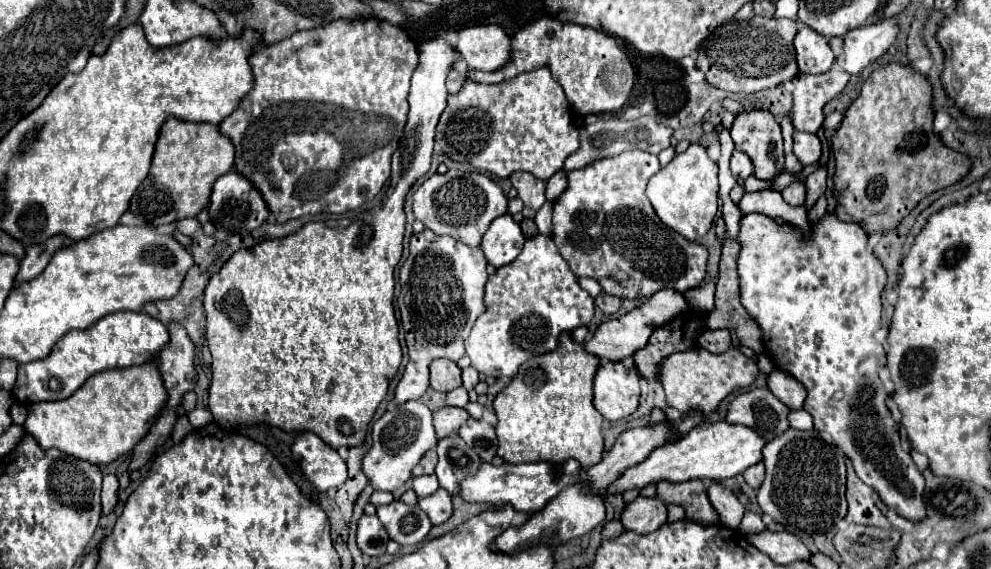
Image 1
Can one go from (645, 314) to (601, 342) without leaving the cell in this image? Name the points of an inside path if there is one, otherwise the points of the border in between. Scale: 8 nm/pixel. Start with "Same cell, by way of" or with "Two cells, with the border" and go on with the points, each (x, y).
Same cell, by way of (628, 333)

